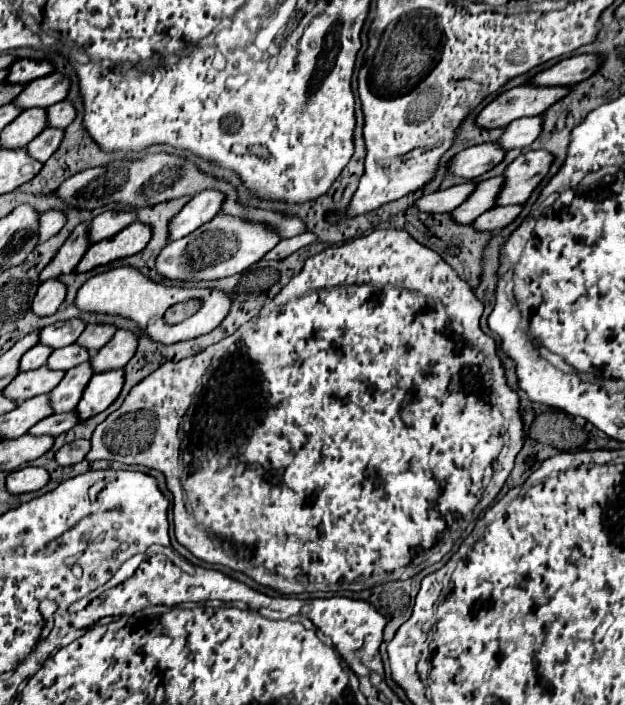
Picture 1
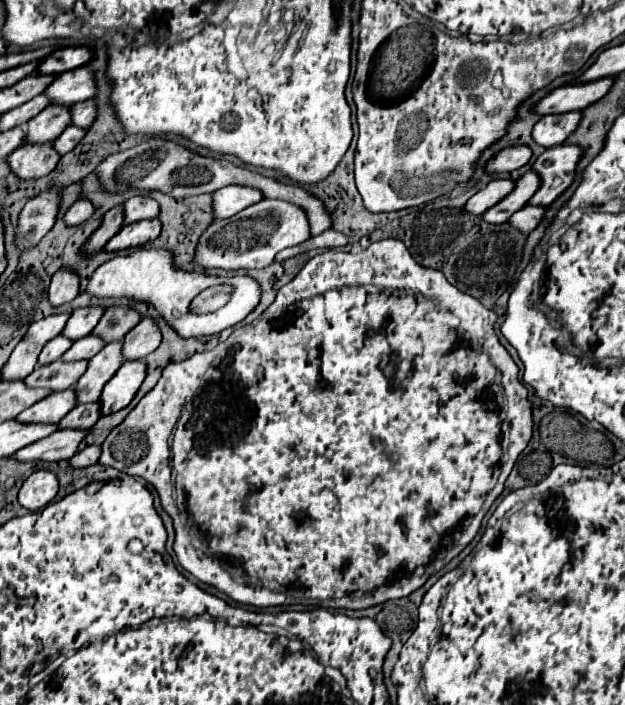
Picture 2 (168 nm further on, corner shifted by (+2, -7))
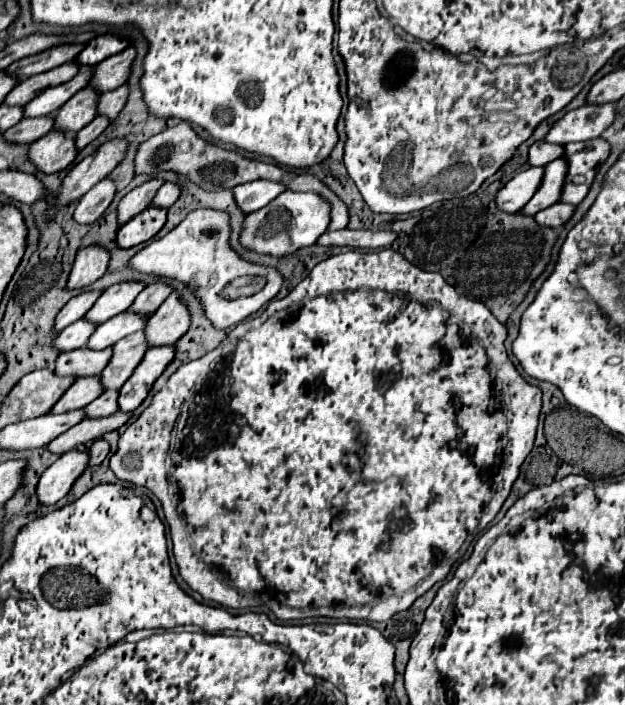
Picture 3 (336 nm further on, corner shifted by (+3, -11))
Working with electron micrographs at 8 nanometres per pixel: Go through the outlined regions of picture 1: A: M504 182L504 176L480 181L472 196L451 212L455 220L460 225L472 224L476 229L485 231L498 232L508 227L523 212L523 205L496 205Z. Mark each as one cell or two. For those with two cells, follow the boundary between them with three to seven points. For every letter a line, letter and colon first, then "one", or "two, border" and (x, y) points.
A: two, border (497, 206), (493, 206), (483, 212), (473, 223)

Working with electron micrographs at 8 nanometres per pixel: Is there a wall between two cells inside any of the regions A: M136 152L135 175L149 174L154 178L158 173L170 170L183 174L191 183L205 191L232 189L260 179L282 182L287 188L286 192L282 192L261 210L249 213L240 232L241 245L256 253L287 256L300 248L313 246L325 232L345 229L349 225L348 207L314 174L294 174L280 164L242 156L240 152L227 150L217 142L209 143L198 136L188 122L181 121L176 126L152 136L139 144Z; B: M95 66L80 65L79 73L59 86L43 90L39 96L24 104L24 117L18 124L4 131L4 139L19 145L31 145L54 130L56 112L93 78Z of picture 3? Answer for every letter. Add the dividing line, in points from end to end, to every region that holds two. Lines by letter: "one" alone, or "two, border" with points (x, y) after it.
A: two, border (287, 190), (311, 190), (320, 193), (329, 202), (330, 219), (327, 227), (328, 230)
B: two, border (54, 115), (50, 113), (24, 117)

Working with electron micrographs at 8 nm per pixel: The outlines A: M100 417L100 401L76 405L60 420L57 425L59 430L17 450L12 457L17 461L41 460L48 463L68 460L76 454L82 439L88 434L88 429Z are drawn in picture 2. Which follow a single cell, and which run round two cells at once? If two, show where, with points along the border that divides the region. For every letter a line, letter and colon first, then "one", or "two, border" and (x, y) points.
A: two, border (59, 429), (85, 428), (87, 430)

